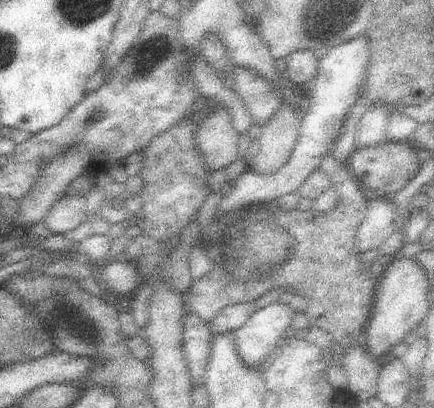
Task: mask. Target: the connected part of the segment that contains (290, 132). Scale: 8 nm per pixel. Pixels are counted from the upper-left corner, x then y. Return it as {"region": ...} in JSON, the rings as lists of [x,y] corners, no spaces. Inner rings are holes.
{"region":[[[281,103],[278,111],[264,123],[260,137],[250,152],[248,168],[260,175],[276,173],[290,157],[299,136],[302,115]]]}

